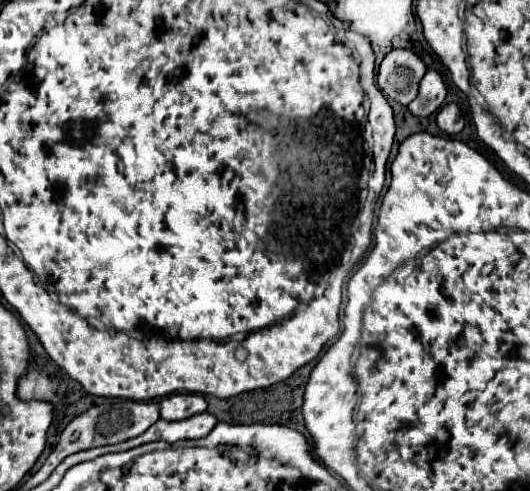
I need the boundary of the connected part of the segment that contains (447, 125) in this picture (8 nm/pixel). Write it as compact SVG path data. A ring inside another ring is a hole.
M454 102L446 104L446 106L438 112L436 122L438 122L440 130L446 132L446 134L458 134L458 132L464 128L464 118L462 118L462 114L460 114L458 104L454 104Z

